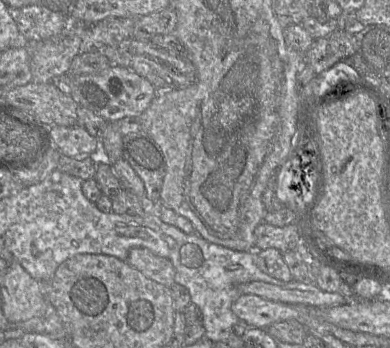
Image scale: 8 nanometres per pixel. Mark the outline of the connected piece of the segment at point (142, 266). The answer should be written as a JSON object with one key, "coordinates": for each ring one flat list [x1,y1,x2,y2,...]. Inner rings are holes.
{"coordinates":[[132,248,128,253,126,262,147,278,168,288,171,288,175,283,175,269,171,261,154,254,147,248]]}

